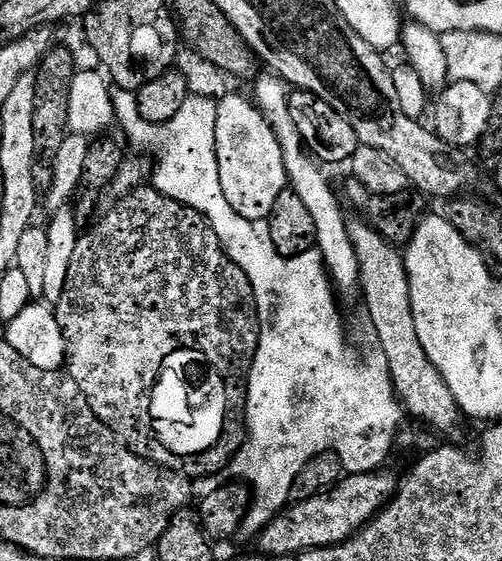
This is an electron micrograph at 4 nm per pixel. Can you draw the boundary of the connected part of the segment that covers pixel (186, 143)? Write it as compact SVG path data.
M112 87L111 101L115 110L115 118L118 127L123 127L127 131L127 136L135 144L163 144L163 153L159 156L159 165L155 168L155 180L153 187L161 194L165 194L169 198L173 198L177 202L181 202L186 208L192 208L200 212L209 222L209 226L213 226L213 230L217 234L217 238L221 242L221 246L227 252L227 257L230 258L236 266L245 273L249 278L249 282L253 286L253 294L257 302L257 310L259 311L259 345L257 346L257 354L255 360L251 364L251 372L247 376L247 410L245 413L245 439L243 447L239 449L239 453L233 457L230 464L227 465L225 472L232 481L242 482L251 489L252 493L257 494L254 497L252 506L247 511L247 517L243 519L241 529L242 535L251 538L258 537L265 526L269 526L271 520L279 515L284 508L288 507L291 500L291 491L293 490L293 482L297 478L297 474L301 474L301 470L305 470L305 466L313 458L317 458L326 452L335 452L337 458L343 463L344 473L354 474L356 472L378 472L384 467L383 464L387 460L387 455L391 452L391 447L394 449L397 444L399 429L405 424L405 409L399 403L399 397L395 394L395 388L391 385L391 376L387 373L386 367L379 366L374 368L371 364L362 364L359 361L359 356L353 349L347 345L347 336L343 333L343 316L339 313L340 301L337 299L337 293L331 283L330 275L325 265L323 265L323 255L318 250L312 250L302 256L302 258L288 258L282 256L273 246L273 238L271 237L271 226L267 220L250 220L249 218L241 218L241 214L237 214L237 210L233 210L233 206L229 206L229 198L225 198L225 194L221 190L221 174L217 166L217 146L215 145L215 135L217 134L217 110L218 103L213 99L210 100L207 96L198 96L192 94L188 96L185 106L181 106L181 110L177 113L177 118L173 118L165 126L156 127L154 124L147 124L145 118L141 118L141 114L135 105L135 93L125 90L124 88Z

